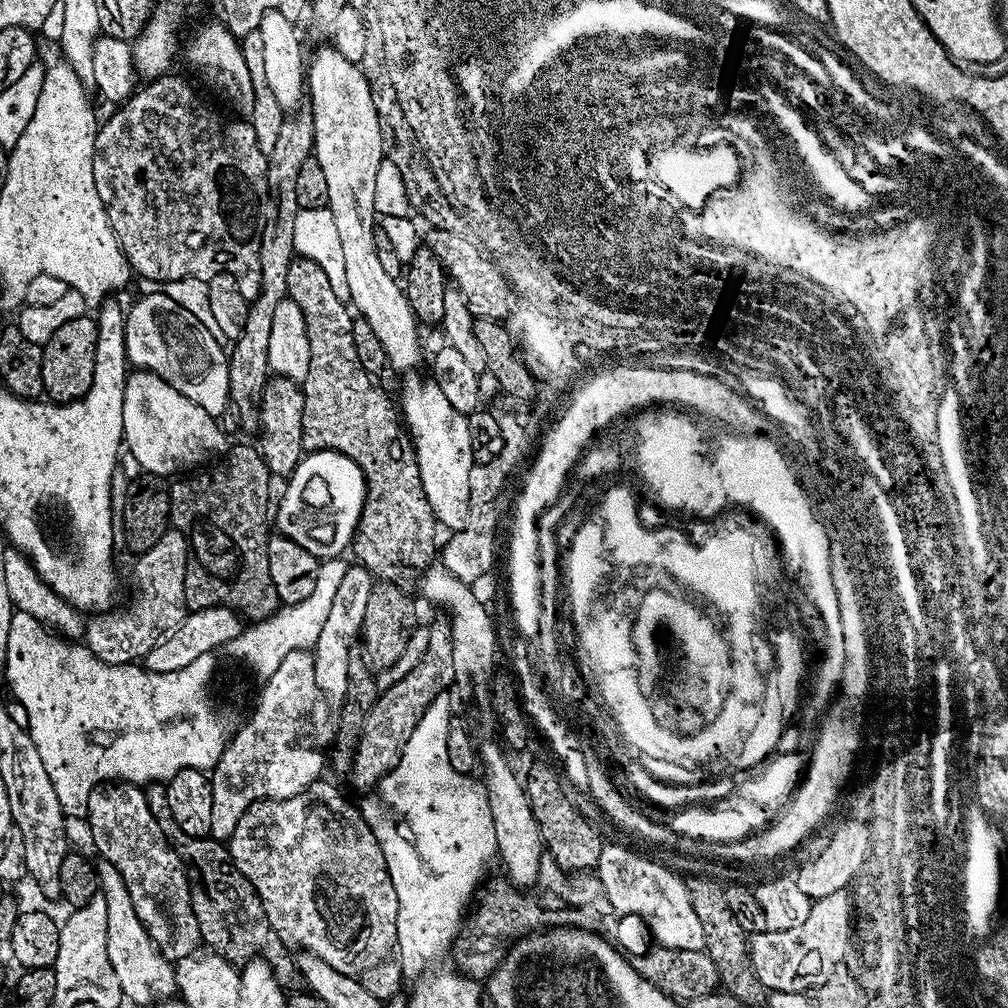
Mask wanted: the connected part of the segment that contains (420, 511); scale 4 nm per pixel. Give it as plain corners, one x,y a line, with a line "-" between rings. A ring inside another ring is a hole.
300,256
294,258
290,262
290,274
286,274
286,286
288,287
287,299
298,302
298,306
302,310
302,314
306,318
306,332
310,338
310,370
306,374
306,378
302,382
304,390
304,409
302,410
302,446
305,453
321,452
329,448
331,452
341,452
346,454
346,458
350,458
364,472
364,509
360,515
360,521
356,527
355,536
351,537
350,548
356,551
356,556
361,565
372,573
373,577
380,582
405,582
412,575
423,573
424,569
429,567
437,559
438,542
436,544
436,532
438,533
438,525
436,523
436,515
430,510
430,502
426,498
426,490
422,490
422,478
418,470
418,462
416,461
416,445
413,444
409,429
406,427
405,421
402,419
401,413
392,405
392,400
376,385
377,381
362,366
362,362
358,362
358,354
354,350
354,334
352,333
353,313
350,311
349,305
338,294
334,294
334,286
330,286
330,278
326,278
326,273
322,270
322,266
318,266
318,262
314,262
310,258

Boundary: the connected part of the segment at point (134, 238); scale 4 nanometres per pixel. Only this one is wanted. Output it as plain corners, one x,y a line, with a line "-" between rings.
165,74
149,79
145,83
148,85
144,89
141,87
139,90
133,91
132,95
119,105
120,109
105,124
103,121
97,127
94,158
92,159
96,189
108,210
108,221
114,234
120,240
120,247
124,250
125,258
143,279
159,282
161,280
187,280
191,278
206,282
210,277
217,276
220,272
231,272
233,276
242,278
244,297
251,302
258,298
262,282
260,243
264,229
264,215
269,202
268,157
259,150
255,130
247,119
227,120
226,117
219,116
182,77
172,75

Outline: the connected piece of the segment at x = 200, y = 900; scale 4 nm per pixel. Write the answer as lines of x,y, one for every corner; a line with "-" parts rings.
150,783
145,787
147,805
150,814
164,831
168,844
178,854
186,865
189,879
190,895
192,897
192,911
195,912
200,930
205,941
220,944
219,955
234,965
243,966
257,958
272,968
274,978
281,988
291,989
291,984
300,984
302,977
296,965
289,945
276,939
276,932
272,929
269,909
262,906
254,886
238,870
232,861
227,847
221,841
202,836
191,836
174,822
170,814
170,798
165,783

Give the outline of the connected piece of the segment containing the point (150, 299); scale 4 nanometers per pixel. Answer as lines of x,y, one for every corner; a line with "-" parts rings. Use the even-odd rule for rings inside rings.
158,290
139,299
124,317
126,350
129,352
130,344
134,344
134,356
138,356
134,362
140,362
140,370
158,374
174,390
190,398
190,402
202,406
206,414
223,417
223,412
230,408
230,378
226,348
217,333
201,317

